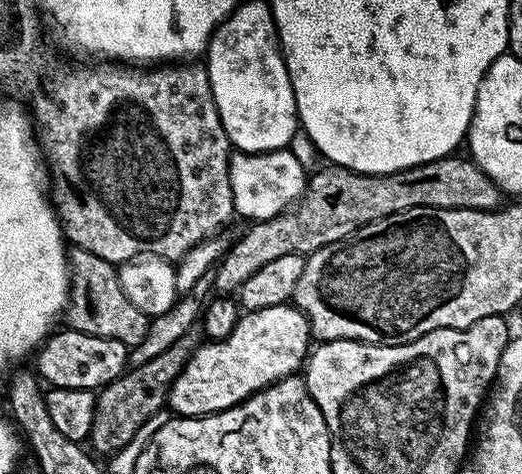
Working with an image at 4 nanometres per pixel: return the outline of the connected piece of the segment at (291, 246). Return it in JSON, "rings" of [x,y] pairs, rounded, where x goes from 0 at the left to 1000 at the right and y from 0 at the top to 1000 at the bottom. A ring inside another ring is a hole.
{"rings":[[[893,329],[877,331],[837,333],[826,342],[749,367],[684,367],[678,359],[638,346],[619,348],[619,359],[603,357],[592,369],[584,409],[571,420],[565,432],[510,468],[485,470],[477,479],[481,485],[467,487],[464,504],[458,511],[450,508],[441,525],[427,536],[425,551],[408,572],[410,612],[425,624],[446,622],[450,616],[462,614],[467,591],[475,591],[475,582],[483,582],[483,574],[498,574],[498,565],[506,565],[506,557],[531,549],[536,540],[559,540],[561,536],[590,540],[628,515],[655,511],[690,481],[697,481],[736,456],[751,456],[759,447],[774,447],[782,439],[956,441],[966,426],[966,405],[906,338]]]}

